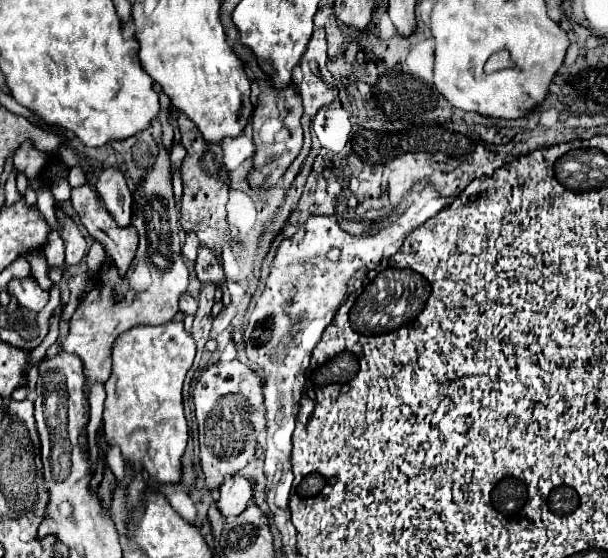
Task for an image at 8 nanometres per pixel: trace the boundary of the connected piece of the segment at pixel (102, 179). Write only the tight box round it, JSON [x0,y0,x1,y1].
[97,169,133,227]

